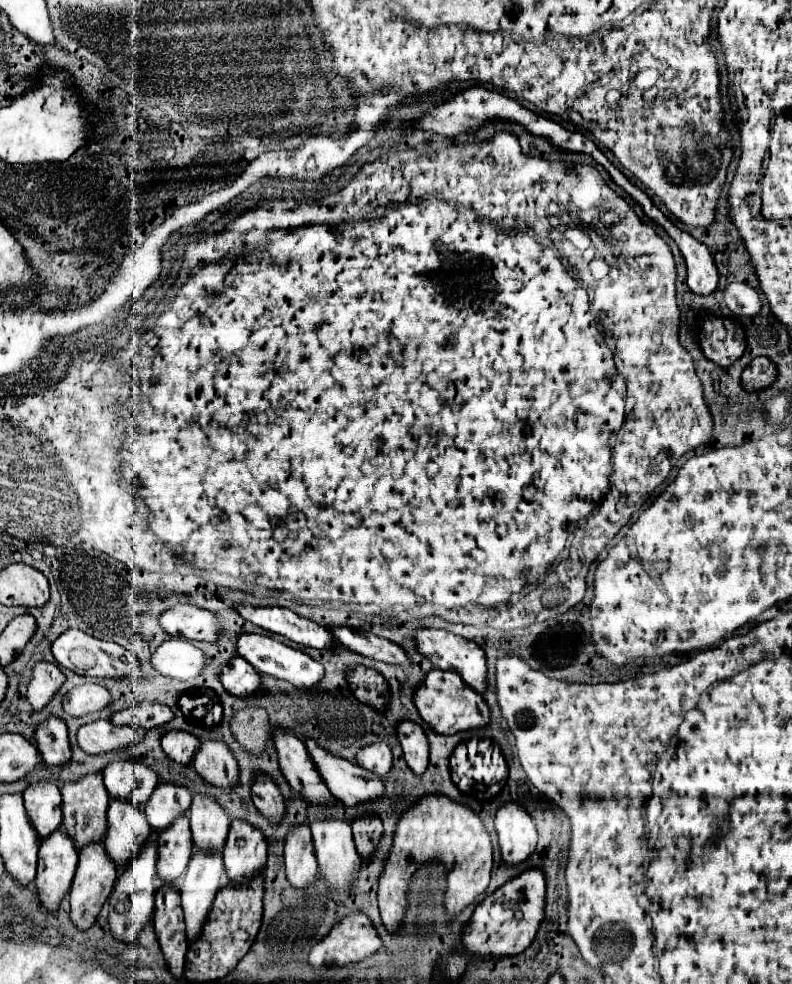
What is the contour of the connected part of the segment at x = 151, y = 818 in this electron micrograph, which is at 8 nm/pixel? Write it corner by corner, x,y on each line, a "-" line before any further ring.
158,782
154,794
144,804
144,814
154,830
164,830
176,816
188,810
192,794
186,786
176,782

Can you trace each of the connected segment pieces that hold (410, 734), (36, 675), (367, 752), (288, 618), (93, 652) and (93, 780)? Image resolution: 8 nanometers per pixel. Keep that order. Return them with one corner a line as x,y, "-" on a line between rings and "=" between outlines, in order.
402,720
396,726
396,736
400,740
404,760
414,774
424,774
428,768
428,740
420,724
=
36,662
28,682
26,700
32,704
34,710
40,710
44,704
50,702
50,698
62,684
64,684
64,674
58,670
56,664
=
376,742
376,744
360,748
356,754
356,762
362,768
384,778
392,768
392,752
384,742
=
236,604
234,608
244,620
248,620
248,622
252,622
268,632
280,634
292,642
304,644
304,646
326,648
334,640
334,636
328,628
318,626
316,622
302,618
288,608
252,606
252,604
=
78,628
64,630
52,642
52,654
54,654
58,664
62,664
64,668
68,668
76,674
96,676
96,678
126,678
126,676
132,676
134,680
142,680
142,672
138,668
138,658
132,652
124,650
116,642
106,642
106,640
98,640
94,636
88,636
86,632
78,630
=
92,772
82,776
76,782
66,782
62,788
62,824
68,834
74,838
76,848
82,848
86,842
98,840
106,834
106,808
108,808
108,790
102,782
102,772

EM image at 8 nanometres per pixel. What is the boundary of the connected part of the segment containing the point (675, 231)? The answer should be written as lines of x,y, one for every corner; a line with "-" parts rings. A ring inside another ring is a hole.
604,164
606,166
606,170
610,170
610,176
612,176
612,180
618,184
618,186
622,186
640,206
642,206
642,210
646,212
646,216
648,218
652,218
656,224
660,224
672,238
674,238
674,242
678,244
678,248
680,248
680,252
682,252
682,256
684,256
684,260
686,260
686,268
688,268
688,286
690,286
690,290
694,292
694,294
712,294
714,290
716,290
716,284
718,284
718,272
716,272
716,266
714,266
714,260
712,260
712,254
708,252
708,248
700,242
700,240
696,240
694,236
690,236
688,232
684,232
684,230
680,230
654,202
652,202
652,198
644,192
644,190
640,190
638,186
634,186
618,168
614,168
612,164

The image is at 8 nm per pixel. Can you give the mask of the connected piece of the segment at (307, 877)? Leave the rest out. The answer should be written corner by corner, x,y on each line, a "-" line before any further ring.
308,824
296,826
284,840
284,864
290,884
298,890
306,890
318,872
318,862
312,846

